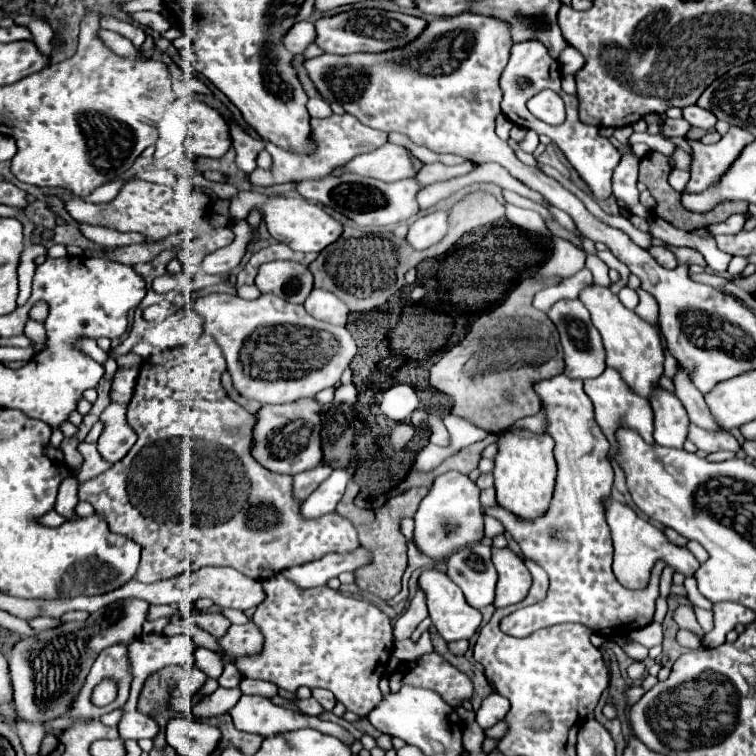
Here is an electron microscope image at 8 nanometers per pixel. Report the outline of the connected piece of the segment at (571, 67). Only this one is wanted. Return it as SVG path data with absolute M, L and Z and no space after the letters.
M567 47L565 53L561 53L559 63L561 63L563 73L577 73L583 67L583 55L577 49Z

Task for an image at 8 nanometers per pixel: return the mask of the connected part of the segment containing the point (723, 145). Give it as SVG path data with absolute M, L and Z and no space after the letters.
M731 127L725 137L721 137L715 145L703 145L701 141L689 141L693 147L693 165L691 165L691 181L685 187L685 193L701 193L729 171L733 161L741 155L741 151L753 143L755 137L741 129Z

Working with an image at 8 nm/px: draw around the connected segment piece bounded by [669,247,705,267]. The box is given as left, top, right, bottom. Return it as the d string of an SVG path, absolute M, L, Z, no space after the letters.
M669 247L669 249L675 253L679 263L697 263L697 265L705 267L705 259L703 259L703 255L699 251L687 249L687 247Z

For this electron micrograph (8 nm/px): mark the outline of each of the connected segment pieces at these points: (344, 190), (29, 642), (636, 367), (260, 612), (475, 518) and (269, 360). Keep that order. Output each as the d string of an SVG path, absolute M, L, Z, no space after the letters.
M343 173L339 177L325 177L321 181L301 181L297 185L297 191L301 197L309 201L323 203L341 215L349 217L357 225L393 225L411 219L419 213L417 205L417 193L423 189L423 185L415 179L401 179L395 183L385 183L373 177L361 177L355 173Z
M123 599L91 613L87 621L63 623L59 629L51 631L53 637L35 635L23 637L17 643L9 659L9 673L13 685L13 703L19 717L15 729L27 755L39 751L41 737L47 733L45 723L69 713L97 655L117 643L129 645L141 635L143 623L147 621L147 611L149 603L145 599Z
M591 285L591 287L583 289L579 299L589 309L591 321L597 327L597 331L601 333L603 345L607 349L607 367L617 369L621 373L621 379L629 387L633 387L633 391L639 397L651 399L655 393L655 387L659 385L659 379L663 375L663 361L665 361L665 353L663 353L657 329L651 323L643 321L637 313L625 309L621 305L621 301L617 299L617 295L613 295L611 289L607 289L607 287Z
M281 573L271 579L265 579L263 589L267 597L257 607L253 623L257 623L263 631L265 647L257 657L239 657L235 663L237 669L245 677L271 681L285 691L297 691L303 685L309 689L313 687L329 689L333 691L337 701L343 703L349 711L360 717L368 715L383 697L379 691L379 679L386 675L385 668L394 645L391 619L381 609L363 599L345 597L339 591L329 589L327 585L301 589L293 585L293 581L285 579Z
M457 471L439 475L415 513L413 543L417 545L417 549L433 561L445 561L455 549L481 541L483 511L479 503L479 493L481 489L467 475L461 475Z
M211 293L195 299L193 307L205 319L205 333L213 335L223 349L235 389L243 397L257 399L261 403L291 403L303 397L315 397L321 389L339 383L341 373L357 353L357 345L347 327L317 321L303 309L303 305L281 301L275 295L261 295L253 301L245 301L237 295Z

